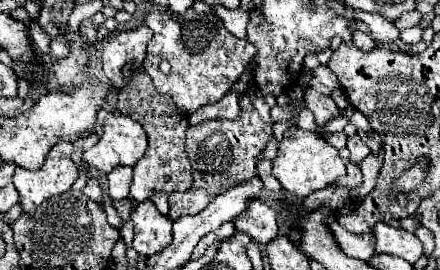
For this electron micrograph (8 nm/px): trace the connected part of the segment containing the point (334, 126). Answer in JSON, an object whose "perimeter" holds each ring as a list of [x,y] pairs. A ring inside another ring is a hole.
{"perimeter":[[[340,116],[332,121],[330,121],[326,126],[321,126],[324,130],[318,129],[317,130],[321,133],[326,133],[326,134],[333,134],[339,131],[343,131],[345,126],[347,125],[347,120],[344,116]]]}

